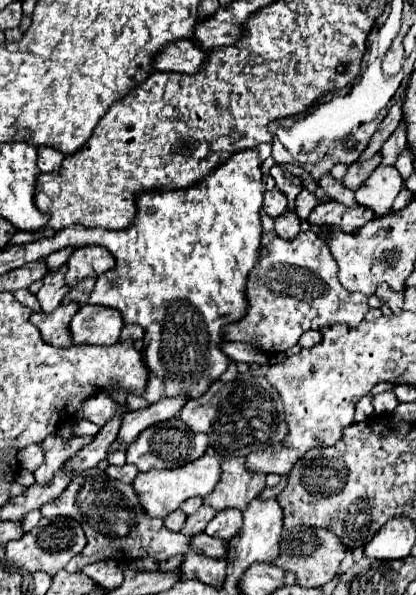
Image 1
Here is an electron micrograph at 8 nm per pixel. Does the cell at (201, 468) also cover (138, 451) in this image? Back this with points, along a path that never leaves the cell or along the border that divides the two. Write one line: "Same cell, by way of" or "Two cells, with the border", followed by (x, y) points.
Two cells, with the border (139, 472), (151, 471), (152, 469), (183, 467), (185, 464), (193, 463), (196, 459), (200, 459), (200, 457), (203, 457), (210, 451)

